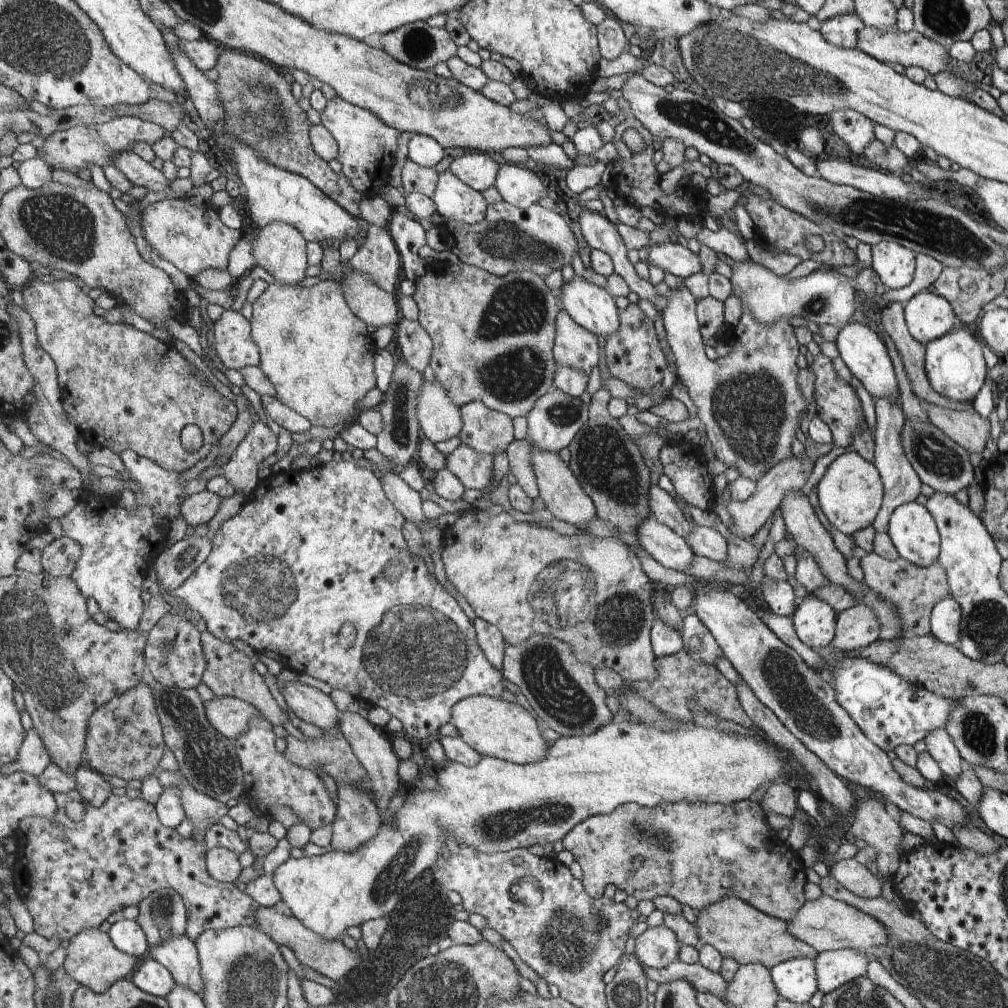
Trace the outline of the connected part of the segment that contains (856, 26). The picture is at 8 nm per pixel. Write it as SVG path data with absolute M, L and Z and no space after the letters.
M854 12L825 21L820 28L820 34L824 36L826 42L830 42L838 48L852 49L856 47L856 38L862 28L865 28L864 22Z

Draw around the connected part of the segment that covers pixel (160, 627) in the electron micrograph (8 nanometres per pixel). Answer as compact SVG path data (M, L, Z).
M164 614L146 639L145 665L156 682L180 690L196 689L203 682L207 663L201 646L201 633L191 621L178 614Z

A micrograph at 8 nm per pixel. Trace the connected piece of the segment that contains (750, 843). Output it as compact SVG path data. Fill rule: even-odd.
M749 799L734 802L730 805L713 804L706 802L686 802L680 803L661 803L652 808L644 808L638 804L628 803L614 810L612 814L596 815L583 821L575 829L570 830L569 834L563 839L564 850L569 851L582 870L584 876L581 882L584 884L585 891L594 898L600 899L604 897L605 890L609 884L614 884L618 889L623 890L628 895L635 895L638 900L652 900L656 896L670 895L678 900L682 905L688 905L692 909L702 910L706 906L716 904L718 900L728 897L740 898L743 902L760 910L763 914L784 920L786 923L794 918L794 914L798 912L805 904L804 886L807 883L805 878L805 866L802 864L799 856L794 856L794 852L784 846L782 842L774 840L774 832L770 830L770 826L764 820L764 812L758 803L751 802ZM642 856L642 864L638 869L634 869L634 858Z

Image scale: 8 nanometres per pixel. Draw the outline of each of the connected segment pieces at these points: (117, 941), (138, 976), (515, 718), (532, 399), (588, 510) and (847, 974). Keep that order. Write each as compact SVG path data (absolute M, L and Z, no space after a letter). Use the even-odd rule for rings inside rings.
M118 919L115 924L112 924L109 936L114 946L124 951L125 954L133 955L136 958L147 955L149 945L144 930L140 928L136 920Z
M147 958L142 962L142 966L138 966L138 970L134 970L131 980L142 991L159 998L168 996L176 982L168 967L164 967L157 960Z
M475 695L464 698L453 708L452 723L460 737L482 757L495 757L520 765L540 762L550 748L538 728L534 716L516 702L506 702L501 697Z
M458 262L454 265L447 263L442 268L429 266L427 274L418 278L415 284L416 292L411 298L416 300L417 306L420 308L420 317L417 320L429 332L430 338L433 338L433 356L429 365L433 369L434 380L444 386L446 394L449 394L449 397L459 407L480 400L491 410L499 411L513 419L526 417L534 409L536 403L553 389L554 372L556 372L556 362L554 362L553 357L554 318L557 318L560 308L558 308L558 302L556 302L556 294L546 286L543 278L530 271L496 276L482 268Z
M532 448L532 452L534 475L537 476L538 506L549 510L556 519L576 526L579 529L578 533L583 534L590 521L597 516L593 498L586 494L574 471L570 470L570 466L558 453L540 452L536 448Z
M858 950L825 951L816 955L817 988L824 995L859 977L865 977L869 964L866 954Z

